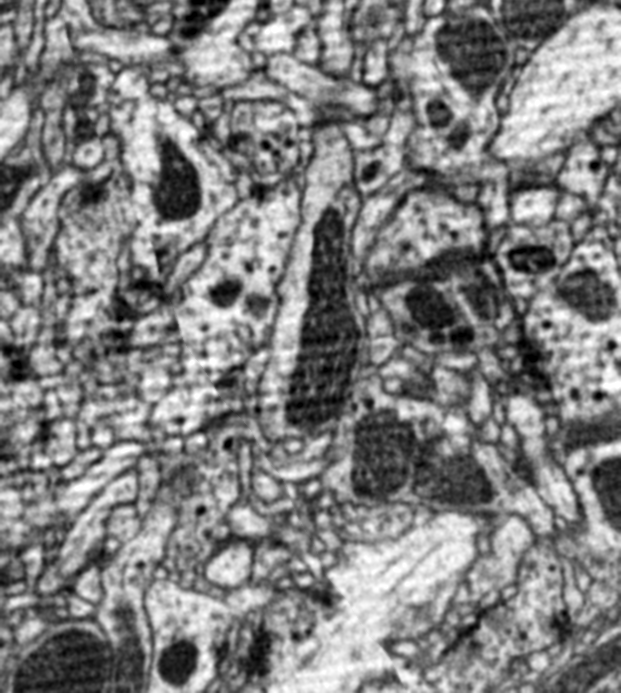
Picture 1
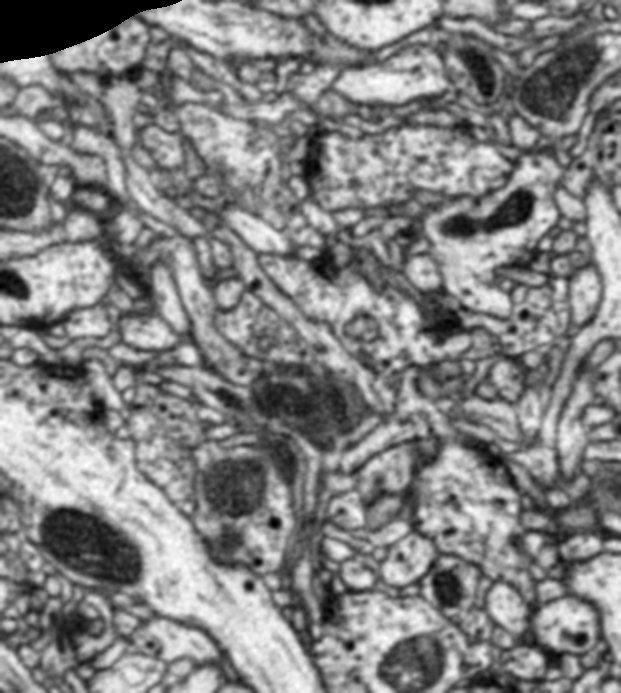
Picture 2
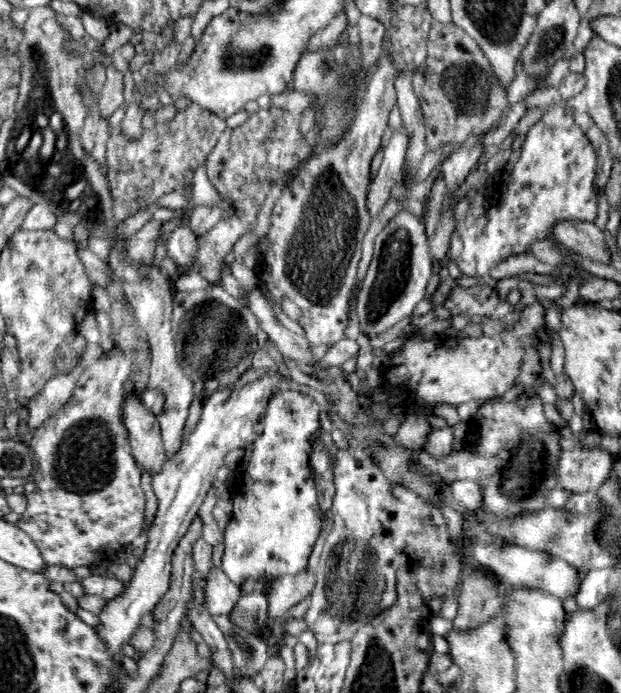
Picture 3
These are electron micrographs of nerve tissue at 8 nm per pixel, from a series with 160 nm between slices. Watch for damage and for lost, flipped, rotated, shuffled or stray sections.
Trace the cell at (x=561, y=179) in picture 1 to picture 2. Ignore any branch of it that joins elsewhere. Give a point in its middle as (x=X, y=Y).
(x=569, y=624)

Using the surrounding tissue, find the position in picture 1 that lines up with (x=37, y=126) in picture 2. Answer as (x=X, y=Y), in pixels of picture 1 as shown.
(x=17, y=618)

